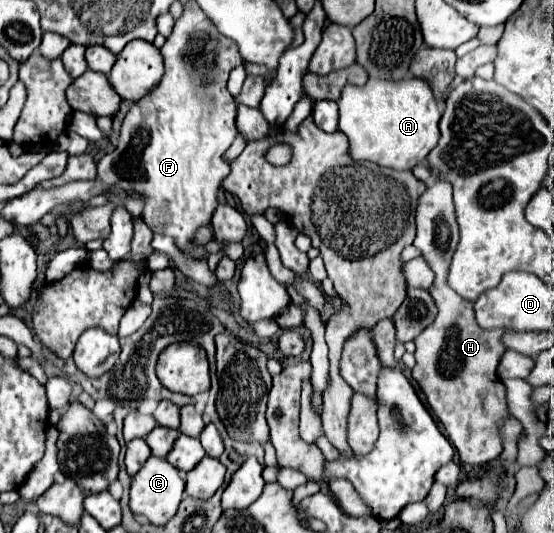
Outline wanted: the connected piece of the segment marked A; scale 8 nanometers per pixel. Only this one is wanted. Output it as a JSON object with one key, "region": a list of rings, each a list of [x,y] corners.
{"region":[[[371,78],[365,86],[347,84],[338,104],[338,129],[349,138],[351,154],[393,170],[411,170],[425,162],[439,138],[437,100],[429,84],[421,78],[381,80]]]}

